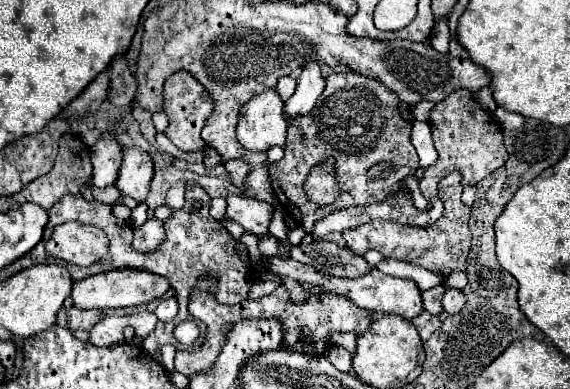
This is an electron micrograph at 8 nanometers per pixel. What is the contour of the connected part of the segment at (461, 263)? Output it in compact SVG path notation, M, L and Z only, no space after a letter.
M453 170L439 184L439 196L445 202L445 212L439 218L439 222L427 228L415 228L415 226L405 226L405 224L395 224L395 222L371 220L367 224L361 224L353 230L343 232L343 240L347 248L351 248L355 254L363 254L367 250L379 250L387 258L419 264L443 278L455 270L465 270L467 254L471 246L471 230L467 226L471 208L461 202L461 174L457 170Z

